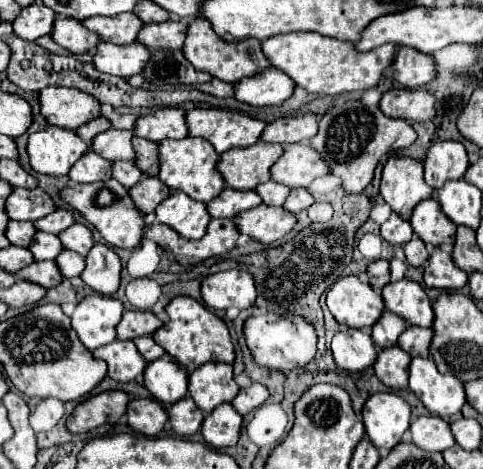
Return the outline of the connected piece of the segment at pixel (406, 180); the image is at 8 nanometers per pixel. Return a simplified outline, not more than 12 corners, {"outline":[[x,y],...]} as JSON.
{"outline":[[392,156],[380,192],[396,214],[410,220],[432,196],[422,160]]}

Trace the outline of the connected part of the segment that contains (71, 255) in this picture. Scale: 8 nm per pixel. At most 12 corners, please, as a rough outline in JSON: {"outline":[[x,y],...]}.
{"outline":[[62,250],[56,258],[64,278],[80,276],[84,258],[72,250]]}

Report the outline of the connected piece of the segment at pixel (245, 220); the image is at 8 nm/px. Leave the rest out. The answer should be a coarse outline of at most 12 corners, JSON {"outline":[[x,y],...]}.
{"outline":[[260,204],[238,214],[234,224],[262,244],[284,238],[296,216]]}

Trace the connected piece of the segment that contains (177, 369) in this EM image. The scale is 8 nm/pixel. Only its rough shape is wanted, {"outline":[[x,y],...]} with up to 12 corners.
{"outline":[[172,356],[148,362],[144,386],[164,404],[188,394]]}

